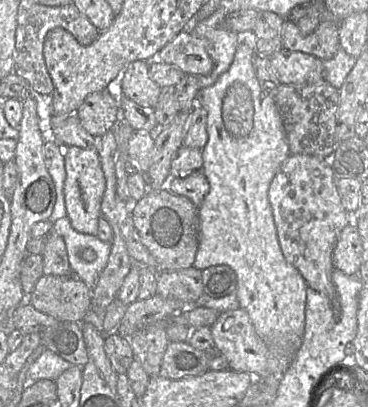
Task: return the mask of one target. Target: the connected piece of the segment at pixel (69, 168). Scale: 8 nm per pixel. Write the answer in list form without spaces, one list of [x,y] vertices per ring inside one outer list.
[[[97,140],[96,147],[92,148],[64,146],[64,157],[66,170],[64,195],[67,217],[76,231],[96,236],[98,221],[102,216],[101,202],[106,188],[105,176],[97,151]]]

